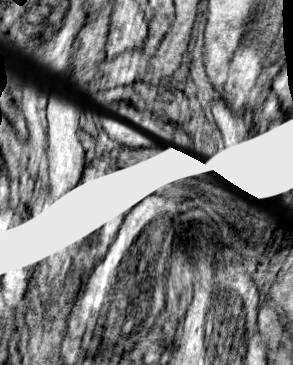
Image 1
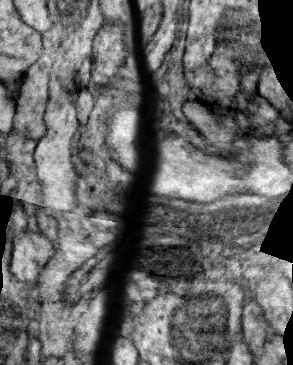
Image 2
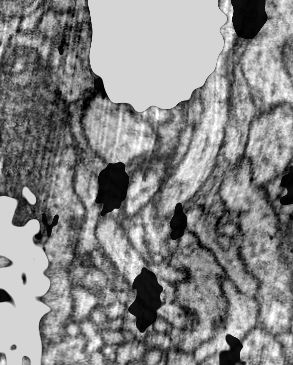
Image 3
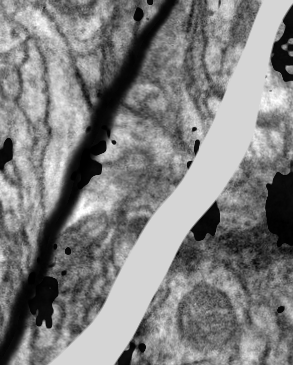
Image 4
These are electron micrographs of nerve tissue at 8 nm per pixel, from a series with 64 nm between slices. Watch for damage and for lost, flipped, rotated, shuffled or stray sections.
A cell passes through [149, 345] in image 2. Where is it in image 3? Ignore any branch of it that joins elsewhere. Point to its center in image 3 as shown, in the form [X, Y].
[201, 295]

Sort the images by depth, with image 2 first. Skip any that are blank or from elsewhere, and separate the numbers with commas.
2, 1, 4, 3

